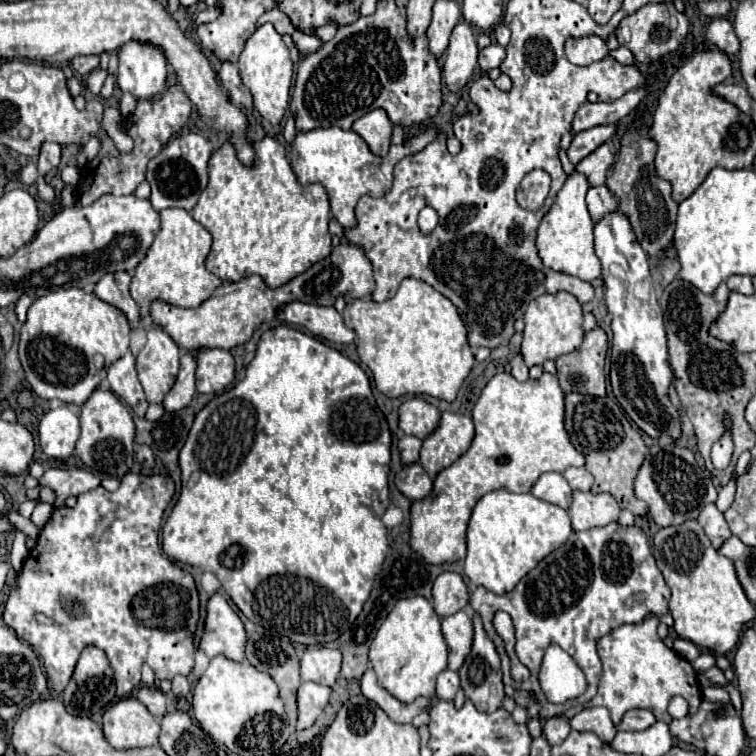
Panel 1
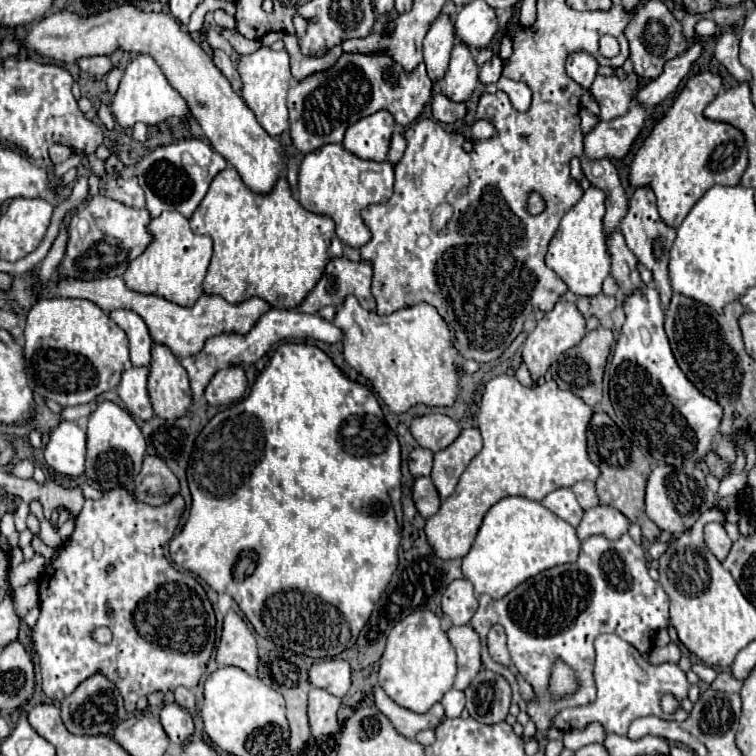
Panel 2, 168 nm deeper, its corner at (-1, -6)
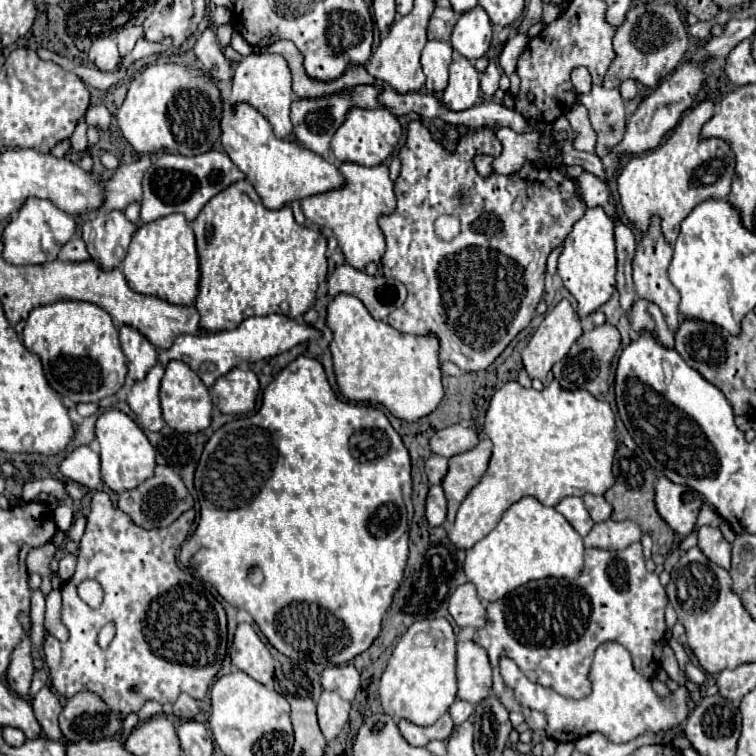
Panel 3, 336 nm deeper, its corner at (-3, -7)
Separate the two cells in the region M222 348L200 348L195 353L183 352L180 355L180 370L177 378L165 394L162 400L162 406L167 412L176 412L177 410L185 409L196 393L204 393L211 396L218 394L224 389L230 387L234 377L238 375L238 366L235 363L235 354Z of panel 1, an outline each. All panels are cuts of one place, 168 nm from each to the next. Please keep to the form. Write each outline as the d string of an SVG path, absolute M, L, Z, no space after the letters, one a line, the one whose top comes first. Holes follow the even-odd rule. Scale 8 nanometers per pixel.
M200 348L194 353L196 393L211 396L230 387L238 375L235 354L222 348Z
M183 352L180 355L180 370L177 378L165 394L162 406L167 412L185 409L196 395L196 363L194 353Z

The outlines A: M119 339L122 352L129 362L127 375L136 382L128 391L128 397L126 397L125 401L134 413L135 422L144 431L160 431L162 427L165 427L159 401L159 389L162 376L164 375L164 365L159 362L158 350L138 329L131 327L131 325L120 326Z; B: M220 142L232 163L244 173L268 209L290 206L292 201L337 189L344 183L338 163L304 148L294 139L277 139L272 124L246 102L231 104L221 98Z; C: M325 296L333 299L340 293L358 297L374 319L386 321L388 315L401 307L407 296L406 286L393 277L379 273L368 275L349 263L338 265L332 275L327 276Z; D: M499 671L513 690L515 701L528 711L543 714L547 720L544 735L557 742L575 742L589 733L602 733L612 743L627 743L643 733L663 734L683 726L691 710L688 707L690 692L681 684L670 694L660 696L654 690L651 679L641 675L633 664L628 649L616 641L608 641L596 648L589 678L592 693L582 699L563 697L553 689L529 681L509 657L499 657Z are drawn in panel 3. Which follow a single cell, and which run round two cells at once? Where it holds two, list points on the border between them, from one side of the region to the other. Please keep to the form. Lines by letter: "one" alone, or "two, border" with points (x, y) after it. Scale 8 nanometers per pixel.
A: two, border (159, 363), (142, 379), (135, 381)
B: one
C: one
D: one

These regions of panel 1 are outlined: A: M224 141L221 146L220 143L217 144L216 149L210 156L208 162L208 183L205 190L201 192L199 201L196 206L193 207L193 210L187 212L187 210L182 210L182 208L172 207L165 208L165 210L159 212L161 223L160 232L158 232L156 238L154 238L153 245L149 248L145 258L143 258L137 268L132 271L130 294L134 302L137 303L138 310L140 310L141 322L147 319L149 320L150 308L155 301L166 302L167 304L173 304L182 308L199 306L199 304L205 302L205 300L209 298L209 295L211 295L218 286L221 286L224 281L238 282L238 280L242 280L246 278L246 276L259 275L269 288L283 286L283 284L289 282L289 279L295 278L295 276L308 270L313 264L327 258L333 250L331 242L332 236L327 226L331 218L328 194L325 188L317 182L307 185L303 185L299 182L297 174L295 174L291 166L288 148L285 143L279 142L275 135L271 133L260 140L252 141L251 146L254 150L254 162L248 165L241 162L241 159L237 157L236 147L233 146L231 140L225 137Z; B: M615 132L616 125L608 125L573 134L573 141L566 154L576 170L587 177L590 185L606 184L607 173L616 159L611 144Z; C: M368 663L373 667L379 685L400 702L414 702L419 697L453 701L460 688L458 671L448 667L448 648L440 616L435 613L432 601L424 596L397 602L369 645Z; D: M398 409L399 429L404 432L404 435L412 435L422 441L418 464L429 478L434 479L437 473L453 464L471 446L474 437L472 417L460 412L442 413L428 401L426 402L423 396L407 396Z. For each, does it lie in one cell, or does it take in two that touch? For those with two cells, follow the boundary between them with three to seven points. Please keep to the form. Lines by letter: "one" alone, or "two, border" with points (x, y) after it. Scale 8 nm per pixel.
A: two, border (190, 212), (191, 216), (211, 236), (204, 265), (224, 280)
B: two, border (610, 142), (606, 140), (601, 143), (576, 167)
C: two, border (447, 666), (435, 678), (435, 691), (433, 694), (435, 697)
D: two, border (442, 413), (437, 419), (437, 424), (422, 441)

